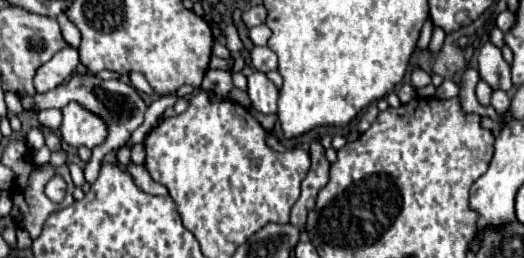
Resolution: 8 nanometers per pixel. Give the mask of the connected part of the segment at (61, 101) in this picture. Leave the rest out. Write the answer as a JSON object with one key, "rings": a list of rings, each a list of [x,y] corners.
{"rings":[[[80,73],[72,75],[72,79],[70,79],[68,83],[62,83],[60,87],[44,93],[44,95],[40,95],[40,93],[36,93],[36,95],[20,95],[20,101],[22,101],[22,107],[24,107],[24,109],[52,109],[52,107],[62,109],[62,107],[66,107],[70,101],[76,101],[76,103],[80,103],[82,107],[86,107],[88,111],[100,115],[100,117],[108,123],[108,129],[110,129],[108,139],[106,139],[102,145],[98,145],[98,147],[92,149],[92,159],[90,159],[90,161],[86,163],[86,167],[84,167],[84,177],[86,177],[86,181],[88,181],[90,185],[92,185],[92,183],[96,181],[96,177],[98,177],[100,163],[102,163],[104,155],[106,155],[108,151],[112,151],[114,147],[124,145],[124,141],[132,135],[132,131],[136,131],[136,129],[142,125],[144,113],[146,113],[146,103],[140,99],[140,95],[136,93],[136,89],[134,89],[132,85],[122,83],[122,81],[118,81],[118,79],[102,81],[102,79],[98,79],[98,77],[80,75]]]}

